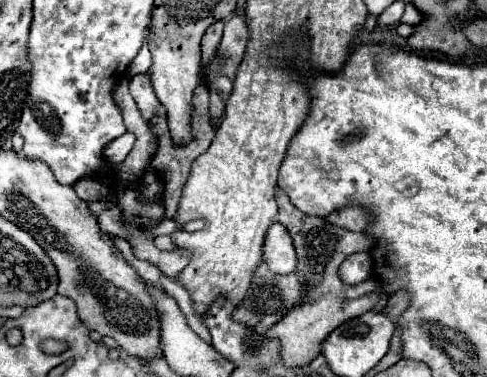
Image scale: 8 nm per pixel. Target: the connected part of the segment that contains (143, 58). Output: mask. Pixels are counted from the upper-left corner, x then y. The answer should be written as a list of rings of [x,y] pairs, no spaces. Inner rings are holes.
[[[149,38],[143,40],[143,46],[139,50],[139,54],[135,56],[135,60],[129,64],[129,76],[135,76],[135,74],[143,74],[149,70],[149,64],[151,64],[151,56],[149,56]]]

